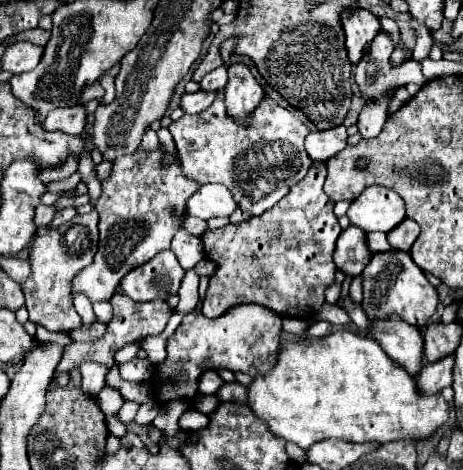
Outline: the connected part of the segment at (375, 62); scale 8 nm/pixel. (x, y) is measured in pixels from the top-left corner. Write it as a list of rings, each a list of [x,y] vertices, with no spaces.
[[[380,30],[356,66],[356,82],[368,100],[380,98],[392,88],[406,86],[410,82],[416,82],[420,86],[426,82],[426,78],[422,76],[420,62],[411,59],[407,61],[407,68],[392,66],[392,50],[392,36],[386,30]]]

